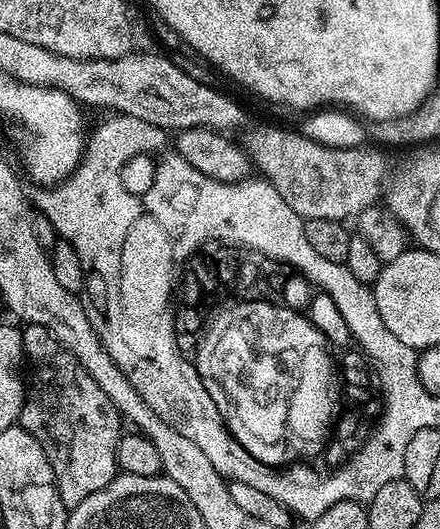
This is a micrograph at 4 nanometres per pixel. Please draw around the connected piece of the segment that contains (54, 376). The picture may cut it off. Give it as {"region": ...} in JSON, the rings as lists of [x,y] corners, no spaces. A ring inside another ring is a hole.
{"region":[[[25,325],[22,333],[25,355],[37,358],[37,362],[32,366],[19,425],[42,444],[42,452],[46,452],[56,477],[58,496],[62,496],[64,506],[71,508],[115,480],[122,419],[90,372],[46,328]]]}

